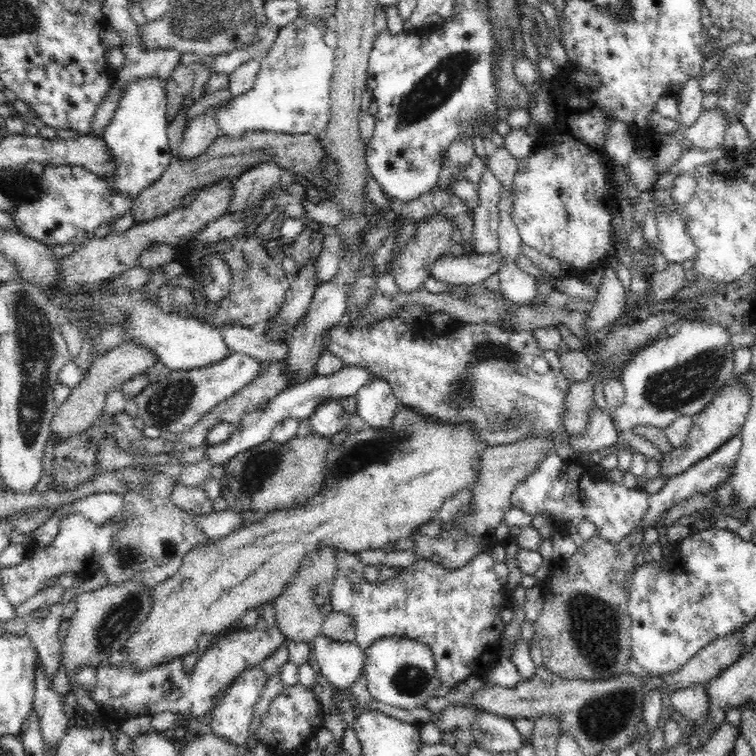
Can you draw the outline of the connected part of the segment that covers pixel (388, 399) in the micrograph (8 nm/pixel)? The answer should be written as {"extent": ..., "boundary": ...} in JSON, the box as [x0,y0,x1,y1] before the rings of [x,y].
{"extent":[356,376,401,431],"boundary":[[[376,376],[357,393],[356,399],[357,414],[367,427],[376,431],[388,431],[391,428],[390,422],[401,406],[390,385]]]}

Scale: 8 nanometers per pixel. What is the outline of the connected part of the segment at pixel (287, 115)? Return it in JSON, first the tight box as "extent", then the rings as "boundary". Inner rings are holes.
{"extent":[215,15,335,138],"boundary":[[[302,15],[279,30],[278,37],[267,54],[261,58],[260,68],[252,90],[233,97],[215,114],[219,129],[228,138],[242,138],[248,132],[273,132],[311,134],[320,138],[330,120],[330,87],[334,72],[335,51],[323,40],[327,29],[333,26],[328,21],[306,21]]]}

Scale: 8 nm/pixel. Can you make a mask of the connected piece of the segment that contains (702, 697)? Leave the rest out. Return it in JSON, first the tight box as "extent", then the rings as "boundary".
{"extent":[670,684,709,729],"boundary":[[[707,684],[680,688],[670,696],[673,709],[682,714],[696,729],[709,717]]]}

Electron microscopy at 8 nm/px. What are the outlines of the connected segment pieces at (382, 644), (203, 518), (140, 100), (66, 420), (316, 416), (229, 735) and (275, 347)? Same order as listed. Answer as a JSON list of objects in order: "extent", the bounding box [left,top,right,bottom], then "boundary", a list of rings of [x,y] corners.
[{"extent":[365,636,441,710],"boundary":[[[388,636],[375,640],[365,653],[365,677],[371,698],[390,706],[410,710],[424,707],[441,685],[435,669],[434,655],[418,640]]]},{"extent":[190,508,250,539],"boundary":[[[230,508],[224,512],[190,516],[194,519],[196,526],[205,534],[205,538],[210,539],[224,538],[233,530],[250,524],[241,518],[241,513],[236,513]]]},{"extent":[101,77,173,199],"boundary":[[[142,77],[129,82],[123,90],[120,102],[111,118],[110,124],[105,126],[101,139],[106,143],[106,148],[112,153],[115,161],[115,172],[108,178],[102,178],[106,184],[110,185],[110,189],[114,192],[122,193],[126,197],[135,199],[141,190],[148,188],[150,184],[154,184],[166,168],[173,162],[172,151],[170,151],[170,143],[168,143],[168,117],[166,93],[164,93],[165,80],[156,77]]]},{"extent":[49,341,157,441],"boundary":[[[126,341],[104,354],[97,355],[84,378],[80,380],[80,384],[70,390],[66,401],[55,410],[49,427],[52,435],[56,435],[56,439],[60,441],[66,441],[74,434],[90,429],[102,415],[108,394],[121,390],[124,383],[138,374],[148,372],[150,366],[154,366],[156,362],[157,356],[151,350]]]},{"extent":[301,401,350,439],"boundary":[[[338,401],[323,403],[308,419],[302,420],[301,435],[312,428],[312,432],[320,437],[330,439],[335,434],[349,427],[350,415],[344,412]]]},{"extent":[205,665,267,746],"boundary":[[[259,665],[241,672],[238,678],[235,678],[225,690],[220,702],[215,704],[210,714],[208,714],[205,720],[207,731],[220,738],[226,738],[225,741],[234,746],[247,744],[248,740],[246,738],[248,738],[248,732],[250,732],[250,723],[254,718],[253,706],[258,702],[260,692],[262,692],[262,688],[264,688],[267,681],[267,674],[259,668]]]},{"extent":[220,324,289,363],"boundary":[[[228,324],[220,328],[230,349],[246,354],[262,363],[274,363],[288,356],[289,343],[276,343],[256,333],[250,326]]]}]

